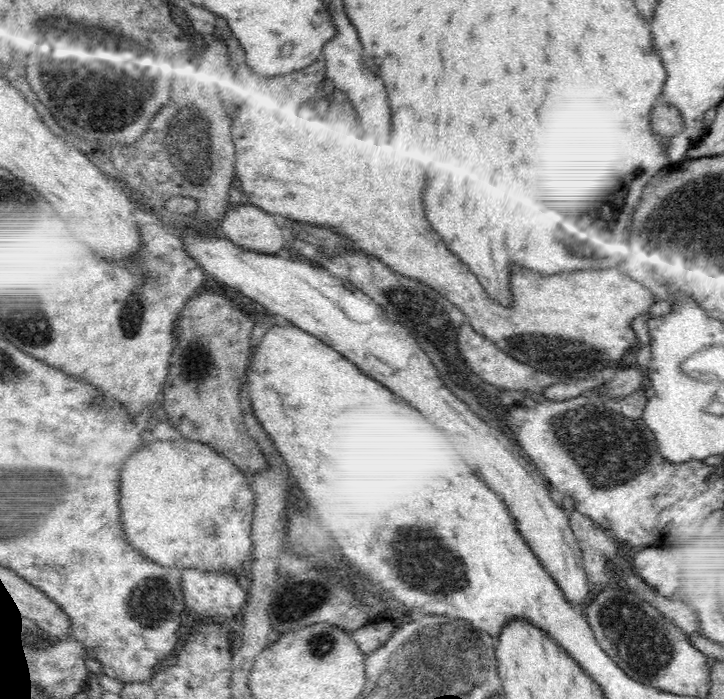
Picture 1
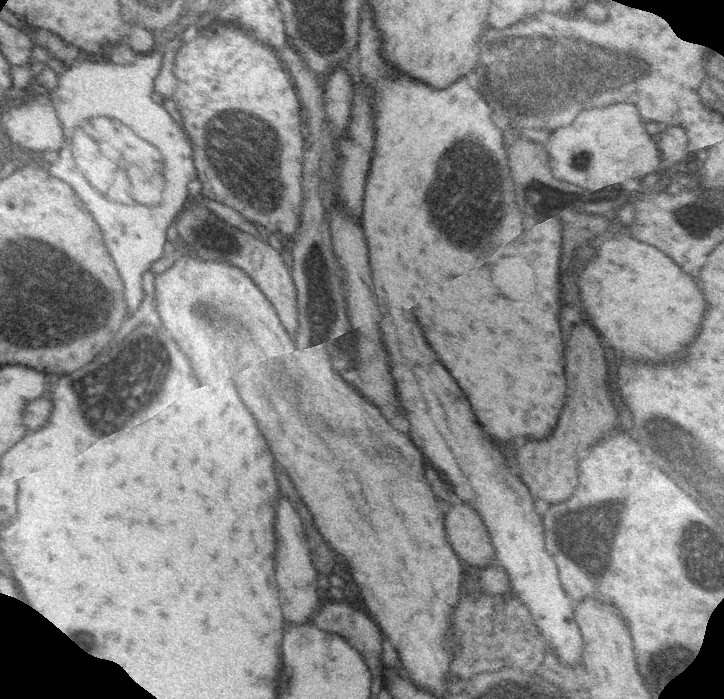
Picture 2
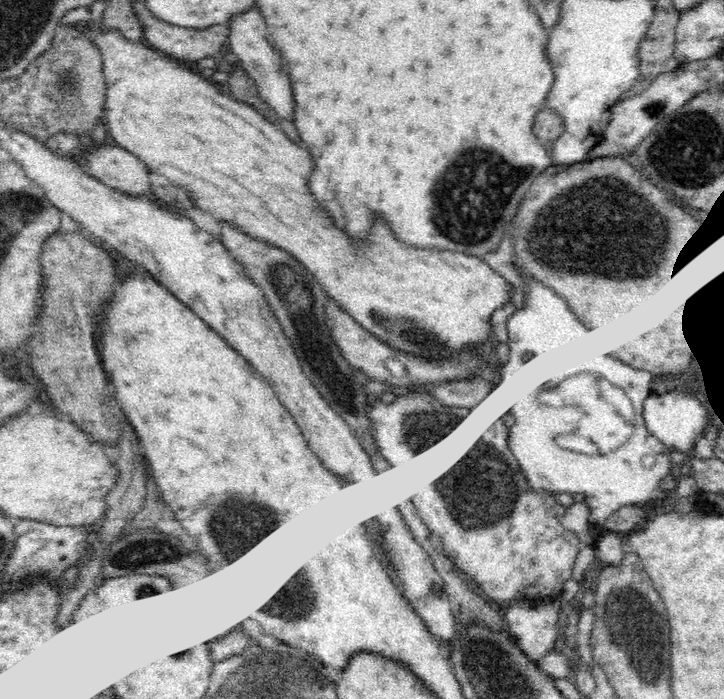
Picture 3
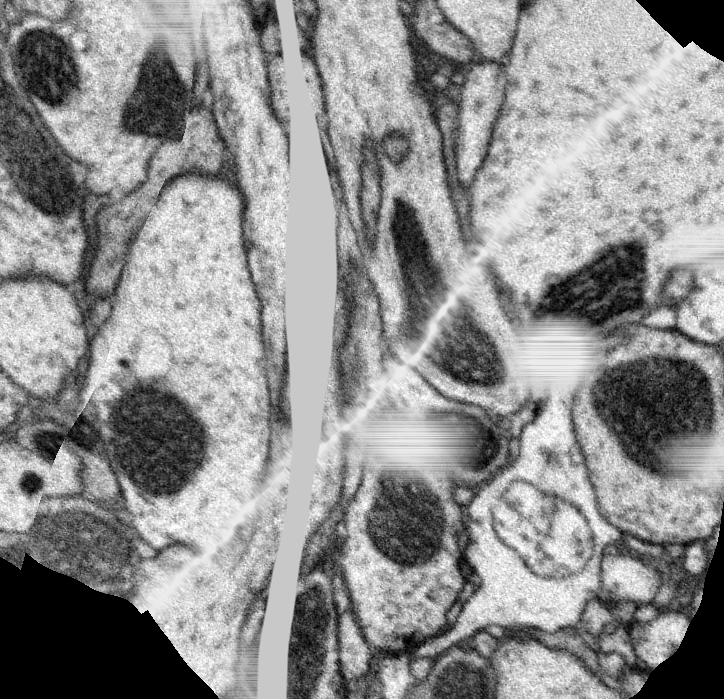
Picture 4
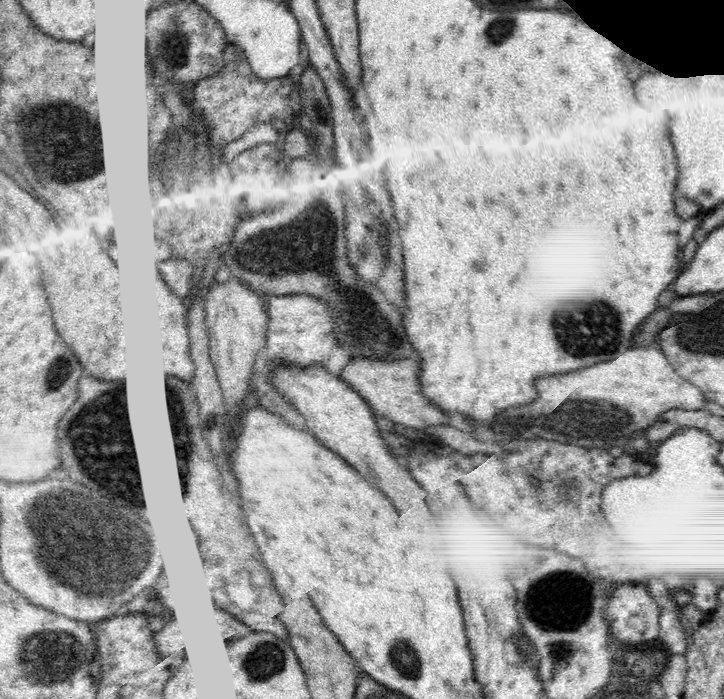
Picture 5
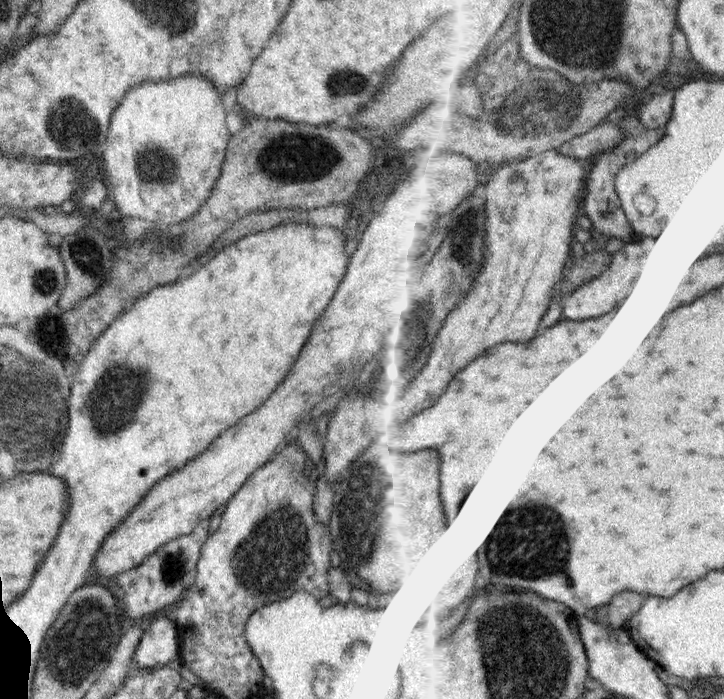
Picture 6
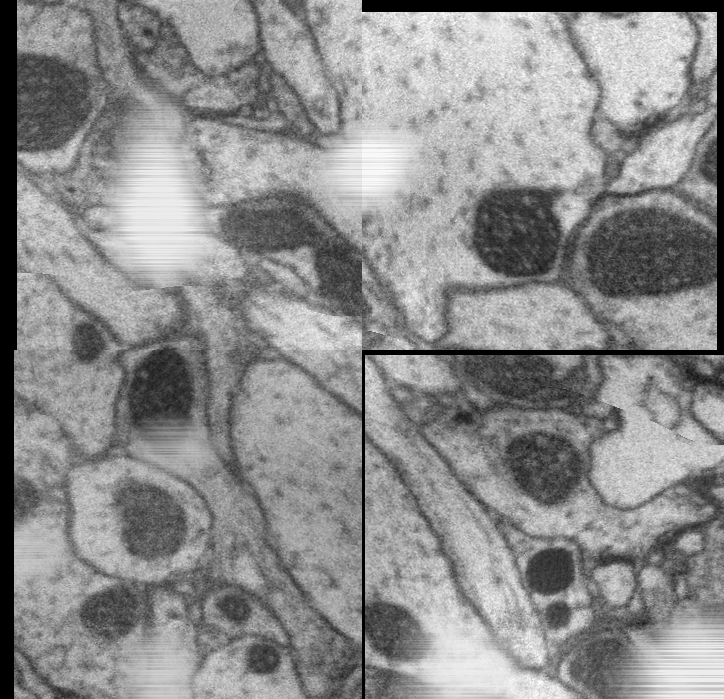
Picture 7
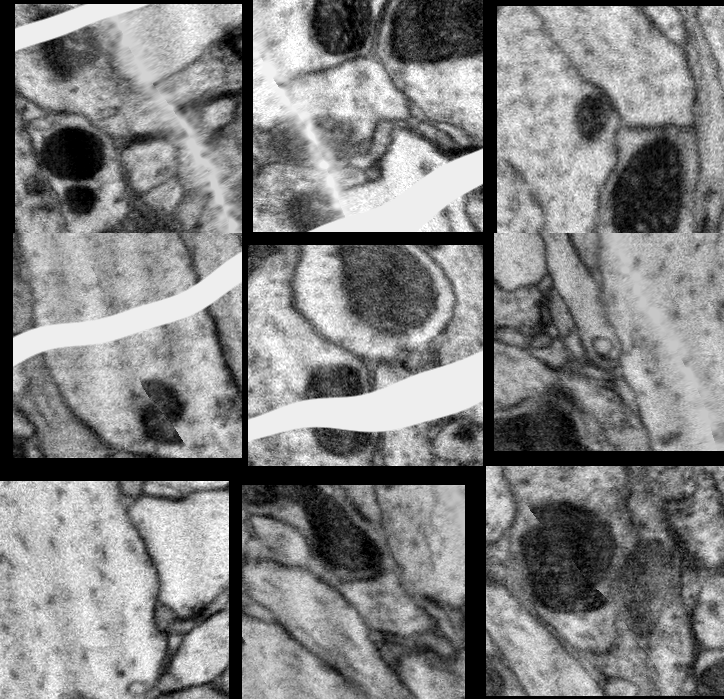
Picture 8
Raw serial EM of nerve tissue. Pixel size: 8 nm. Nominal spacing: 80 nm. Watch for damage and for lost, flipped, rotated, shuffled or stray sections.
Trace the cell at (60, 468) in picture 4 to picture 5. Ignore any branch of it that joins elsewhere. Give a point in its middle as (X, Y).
(257, 698)

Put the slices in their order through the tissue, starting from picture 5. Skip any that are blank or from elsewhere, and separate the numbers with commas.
5, 8, 7, 6, 1, 3, 2, 4

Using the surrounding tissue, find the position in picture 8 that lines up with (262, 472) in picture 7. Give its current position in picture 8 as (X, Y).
(46, 269)

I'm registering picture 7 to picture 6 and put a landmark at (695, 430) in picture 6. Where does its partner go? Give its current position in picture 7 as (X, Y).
(413, 43)

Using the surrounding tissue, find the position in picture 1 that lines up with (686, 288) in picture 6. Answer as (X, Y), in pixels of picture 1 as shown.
(344, 36)

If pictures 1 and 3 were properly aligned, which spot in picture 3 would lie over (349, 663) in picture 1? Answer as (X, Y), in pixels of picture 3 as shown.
(194, 670)

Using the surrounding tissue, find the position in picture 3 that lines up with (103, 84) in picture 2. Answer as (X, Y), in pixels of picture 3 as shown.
(626, 484)

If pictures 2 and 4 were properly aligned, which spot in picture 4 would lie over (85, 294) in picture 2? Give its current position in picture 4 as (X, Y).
(616, 407)

